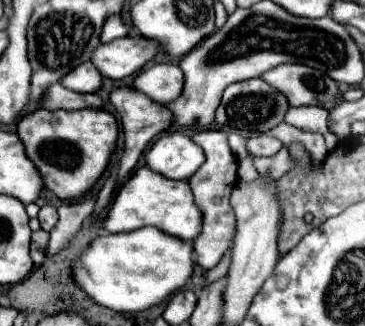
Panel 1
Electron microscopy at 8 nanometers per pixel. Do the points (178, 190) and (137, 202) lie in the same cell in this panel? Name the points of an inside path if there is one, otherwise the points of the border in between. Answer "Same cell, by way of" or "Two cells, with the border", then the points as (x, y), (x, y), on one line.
Same cell, by way of (158, 196)

